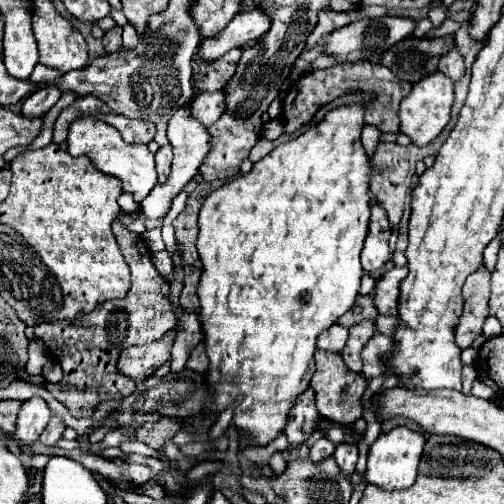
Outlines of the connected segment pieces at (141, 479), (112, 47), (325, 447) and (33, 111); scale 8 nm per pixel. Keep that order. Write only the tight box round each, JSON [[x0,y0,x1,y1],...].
[[128,463,152,485],[102,25,122,53],[310,437,336,463],[20,89,62,117]]

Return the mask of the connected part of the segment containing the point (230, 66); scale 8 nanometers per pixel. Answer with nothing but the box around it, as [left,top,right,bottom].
[192,49,242,93]

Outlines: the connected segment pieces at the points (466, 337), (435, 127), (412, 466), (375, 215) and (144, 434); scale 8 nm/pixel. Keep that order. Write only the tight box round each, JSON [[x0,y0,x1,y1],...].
[[456,267,490,349],[398,71,454,145],[364,427,426,491],[362,203,390,273],[138,417,180,449]]

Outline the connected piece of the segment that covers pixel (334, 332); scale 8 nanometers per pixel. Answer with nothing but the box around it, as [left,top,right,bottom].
[318,323,348,353]

